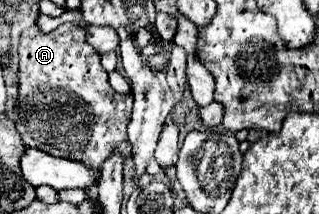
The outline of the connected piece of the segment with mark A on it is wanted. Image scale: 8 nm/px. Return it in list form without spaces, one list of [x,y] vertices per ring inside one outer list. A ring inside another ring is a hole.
[[[66,22],[62,24],[60,28],[56,28],[54,32],[50,34],[44,34],[40,32],[36,26],[24,30],[20,34],[20,44],[18,44],[18,56],[20,56],[20,62],[18,62],[18,100],[16,100],[16,130],[22,138],[22,142],[28,146],[28,148],[38,148],[42,152],[48,152],[52,156],[60,156],[60,158],[74,158],[74,160],[80,160],[80,162],[86,162],[86,166],[94,166],[96,170],[102,166],[102,162],[114,152],[114,150],[120,150],[124,152],[124,156],[130,154],[130,140],[128,140],[128,134],[126,134],[126,126],[130,122],[130,110],[132,110],[132,102],[134,102],[134,96],[132,94],[120,94],[116,92],[110,82],[108,82],[108,74],[106,70],[102,68],[100,64],[100,54],[86,42],[84,38],[84,30],[72,22]]]

